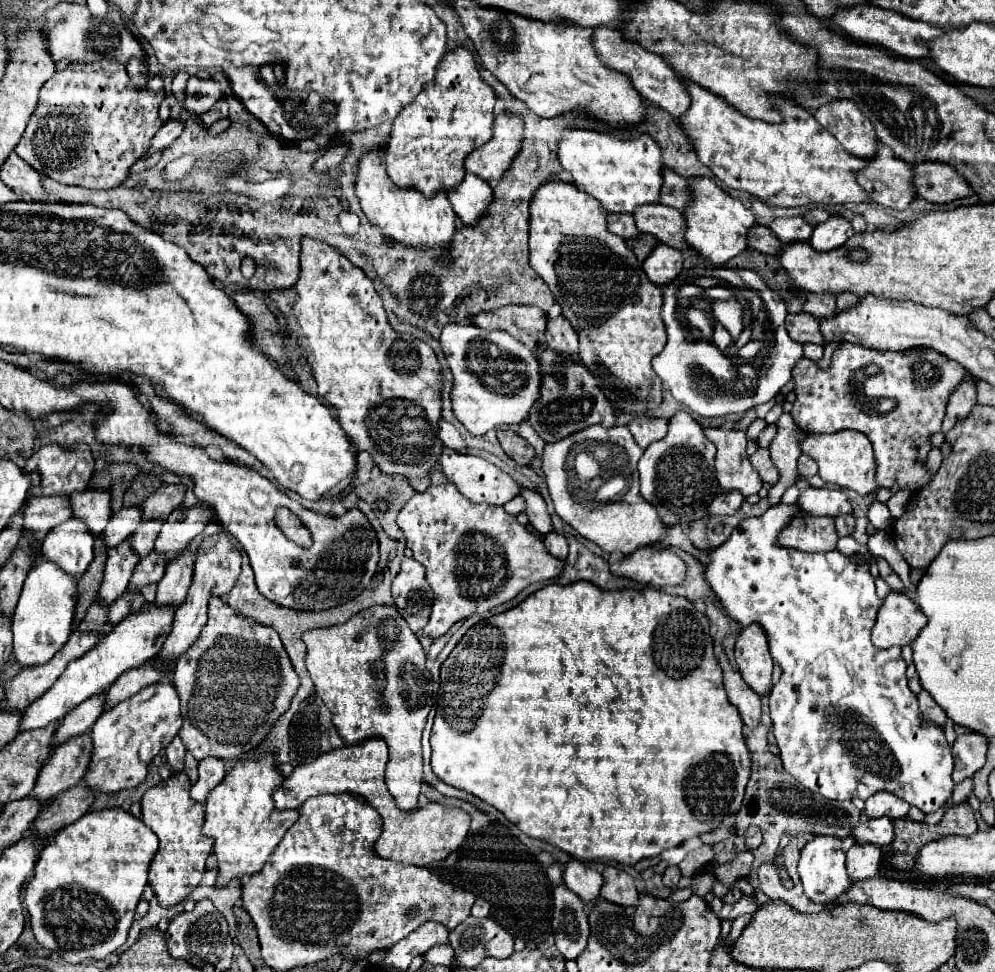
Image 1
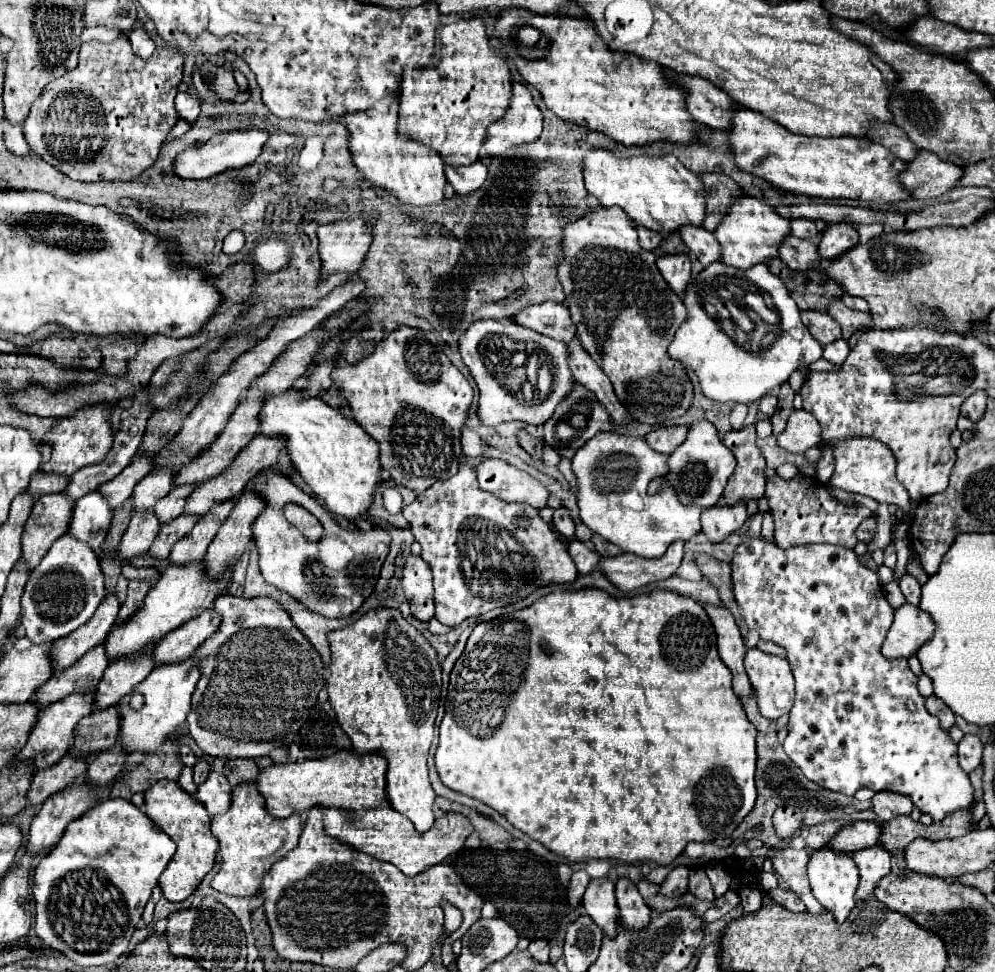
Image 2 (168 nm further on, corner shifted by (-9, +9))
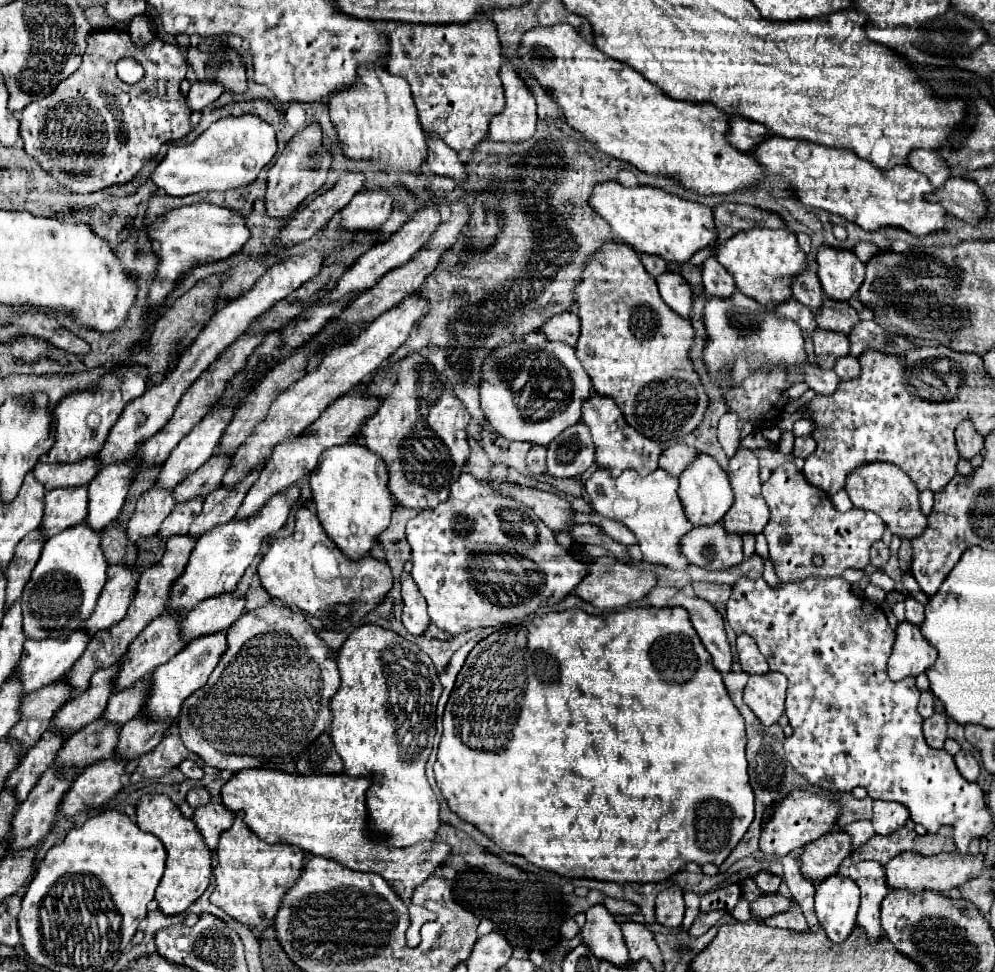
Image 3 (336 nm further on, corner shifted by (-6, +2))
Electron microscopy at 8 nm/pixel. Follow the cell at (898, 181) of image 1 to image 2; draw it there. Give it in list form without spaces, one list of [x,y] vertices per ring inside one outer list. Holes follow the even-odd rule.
[[[921,150],[917,158],[907,164],[905,176],[899,174],[899,180],[905,188],[917,194],[919,200],[935,200],[949,194],[963,176],[963,168],[939,160],[935,154]]]

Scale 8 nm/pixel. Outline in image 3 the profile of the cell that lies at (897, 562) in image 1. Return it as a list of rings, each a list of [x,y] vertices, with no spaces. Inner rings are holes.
[[[878,569],[876,573],[872,573],[872,575],[870,575],[870,581],[872,581],[874,585],[882,587],[884,591],[892,591],[892,589],[896,589],[896,583],[894,583],[882,569]]]

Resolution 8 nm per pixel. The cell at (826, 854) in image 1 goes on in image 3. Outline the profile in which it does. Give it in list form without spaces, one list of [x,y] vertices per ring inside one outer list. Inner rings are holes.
[[[832,875],[820,881],[814,895],[814,907],[830,941],[842,943],[850,935],[856,925],[858,901],[858,885],[850,877],[844,879],[840,875]]]

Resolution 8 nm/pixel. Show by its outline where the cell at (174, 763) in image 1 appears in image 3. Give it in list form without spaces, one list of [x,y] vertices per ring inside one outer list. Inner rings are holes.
[[[188,759],[180,763],[180,771],[182,771],[188,779],[202,779],[202,777],[204,777],[202,767],[200,767],[196,761],[188,761]]]

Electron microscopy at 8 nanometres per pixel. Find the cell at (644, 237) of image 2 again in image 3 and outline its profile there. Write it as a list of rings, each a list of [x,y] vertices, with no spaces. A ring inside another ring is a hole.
[[[640,253],[640,259],[642,259],[644,267],[648,269],[648,273],[652,273],[654,277],[658,277],[658,273],[662,273],[662,271],[666,271],[666,269],[668,269],[666,261],[664,261],[662,257],[658,257],[658,255],[650,255],[650,253]]]

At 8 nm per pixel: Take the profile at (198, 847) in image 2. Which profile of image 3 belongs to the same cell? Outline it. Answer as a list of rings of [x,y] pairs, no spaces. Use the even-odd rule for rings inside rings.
[[[162,793],[142,795],[140,803],[136,805],[136,817],[140,829],[154,833],[168,851],[166,871],[156,889],[156,901],[166,915],[178,915],[186,911],[206,891],[212,877],[212,865],[210,865],[212,851],[206,849],[206,845],[202,843],[202,833],[198,833],[194,821],[186,819],[178,811],[178,807],[170,801],[168,795]]]

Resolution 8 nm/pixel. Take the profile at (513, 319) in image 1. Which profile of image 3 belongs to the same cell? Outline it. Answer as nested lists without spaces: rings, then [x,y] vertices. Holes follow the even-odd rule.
[[[560,313],[560,315],[554,315],[550,317],[542,329],[540,329],[546,339],[550,341],[562,341],[570,347],[576,345],[578,341],[578,333],[580,333],[580,325],[578,325],[578,315],[576,313]]]

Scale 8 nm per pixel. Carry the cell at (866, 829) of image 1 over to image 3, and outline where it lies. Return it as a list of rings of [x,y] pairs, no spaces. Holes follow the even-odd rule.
[[[846,831],[826,833],[818,841],[804,847],[802,873],[812,881],[822,881],[838,871],[842,861],[852,855],[852,835]]]

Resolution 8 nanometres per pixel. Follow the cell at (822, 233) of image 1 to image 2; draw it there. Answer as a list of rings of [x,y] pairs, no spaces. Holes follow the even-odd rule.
[[[831,224],[823,234],[821,234],[821,244],[819,244],[819,254],[823,260],[833,262],[841,254],[849,252],[853,246],[859,244],[859,234],[851,224]]]

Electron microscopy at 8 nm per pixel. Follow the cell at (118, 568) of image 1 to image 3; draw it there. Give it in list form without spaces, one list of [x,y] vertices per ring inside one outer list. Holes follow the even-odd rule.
[[[148,489],[136,503],[136,511],[128,521],[126,539],[128,543],[136,545],[142,539],[154,537],[162,525],[162,521],[174,509],[174,501],[170,491],[166,489]]]

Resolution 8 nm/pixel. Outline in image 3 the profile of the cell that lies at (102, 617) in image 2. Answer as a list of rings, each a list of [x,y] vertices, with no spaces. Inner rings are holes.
[[[112,565],[108,569],[108,579],[102,591],[102,597],[98,599],[98,609],[94,611],[94,617],[86,621],[86,633],[94,637],[98,631],[108,629],[124,619],[126,609],[132,601],[136,589],[136,577],[126,567]]]

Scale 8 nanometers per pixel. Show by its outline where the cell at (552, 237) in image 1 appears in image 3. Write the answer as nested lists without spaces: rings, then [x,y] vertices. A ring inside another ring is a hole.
[[[604,241],[600,249],[586,259],[582,279],[574,287],[574,301],[580,317],[580,339],[576,355],[592,379],[594,391],[612,397],[622,409],[626,421],[642,435],[656,443],[672,443],[676,437],[690,433],[702,421],[708,395],[700,377],[690,365],[688,349],[694,329],[688,319],[678,317],[660,297],[656,279],[646,271],[638,253],[620,241]]]

